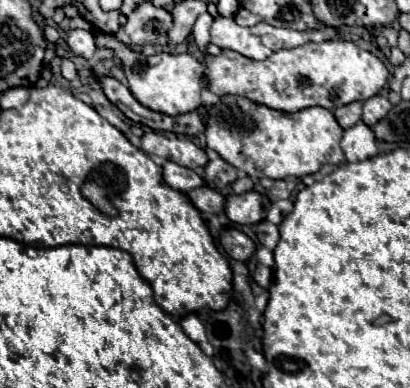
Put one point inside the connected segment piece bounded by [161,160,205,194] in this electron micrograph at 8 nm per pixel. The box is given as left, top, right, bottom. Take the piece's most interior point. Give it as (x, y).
(179, 178)

